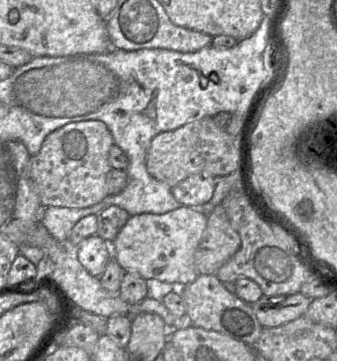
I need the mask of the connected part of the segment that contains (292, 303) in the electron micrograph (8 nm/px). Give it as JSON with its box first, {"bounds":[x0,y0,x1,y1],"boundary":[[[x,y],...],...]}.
{"bounds":[249,292,312,328],"boundary":[[[298,292],[287,297],[262,296],[249,305],[263,328],[273,328],[303,316],[312,300]]]}

